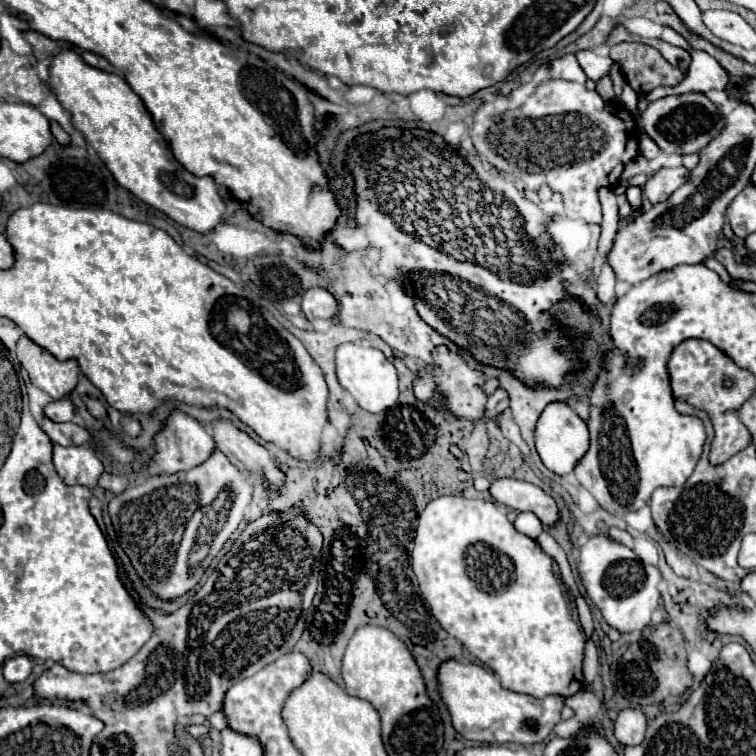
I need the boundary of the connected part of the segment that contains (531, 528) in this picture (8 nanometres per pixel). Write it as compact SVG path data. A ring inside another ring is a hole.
M529 511L517 515L517 519L515 519L515 529L517 529L519 533L531 537L531 539L537 539L537 535L543 531L543 529L541 529L541 521L537 519L537 515L535 515L535 513L529 513Z

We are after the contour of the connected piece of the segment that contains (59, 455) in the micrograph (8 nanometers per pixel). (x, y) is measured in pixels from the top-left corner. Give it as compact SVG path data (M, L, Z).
M53 443L53 465L67 485L85 485L89 489L97 485L103 473L101 459L87 445L63 447Z

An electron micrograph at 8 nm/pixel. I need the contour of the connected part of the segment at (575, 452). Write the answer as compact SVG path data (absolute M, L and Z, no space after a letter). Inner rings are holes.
M551 403L545 407L543 415L537 421L537 429L535 429L535 445L537 445L537 453L543 461L543 465L553 471L555 475L569 475L575 467L577 461L581 461L581 457L587 453L589 449L589 429L583 423L583 419L565 403Z

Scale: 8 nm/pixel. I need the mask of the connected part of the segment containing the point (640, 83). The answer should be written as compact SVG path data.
M619 43L611 47L611 59L619 63L625 81L637 95L645 95L659 85L675 87L683 73L667 63L661 53L643 43Z

